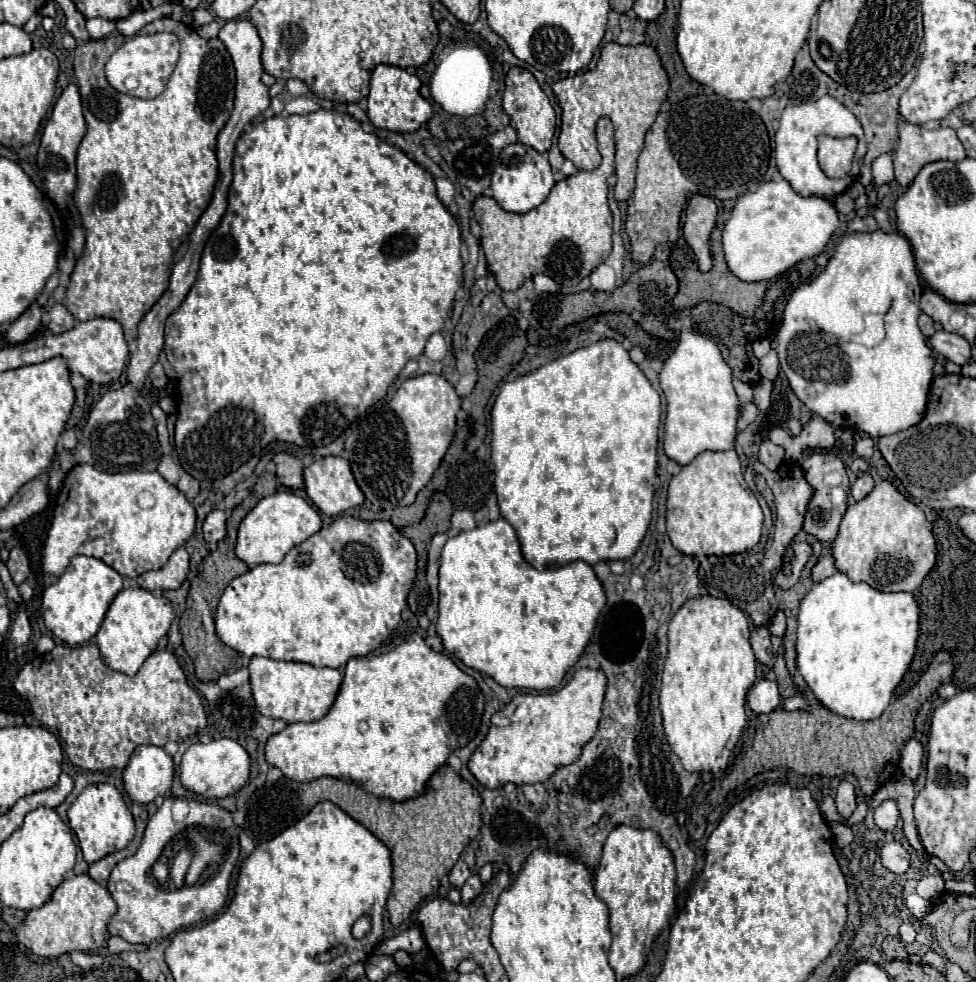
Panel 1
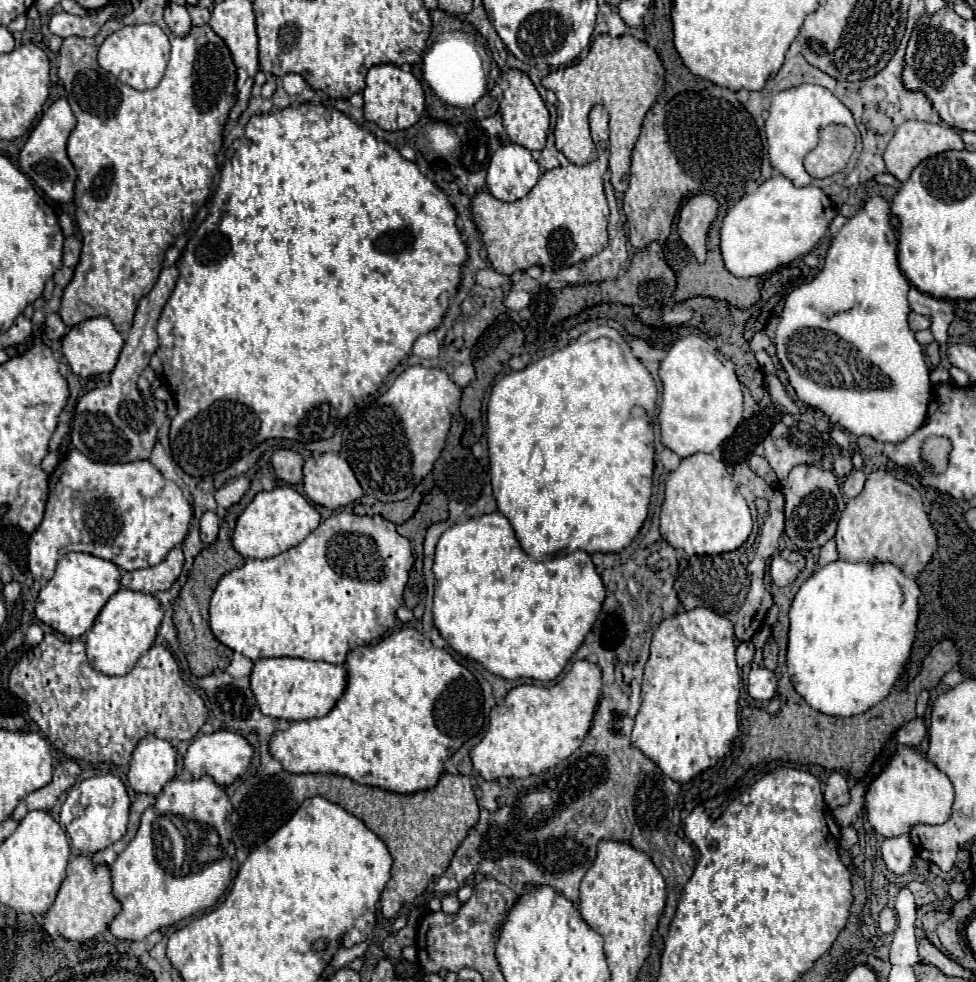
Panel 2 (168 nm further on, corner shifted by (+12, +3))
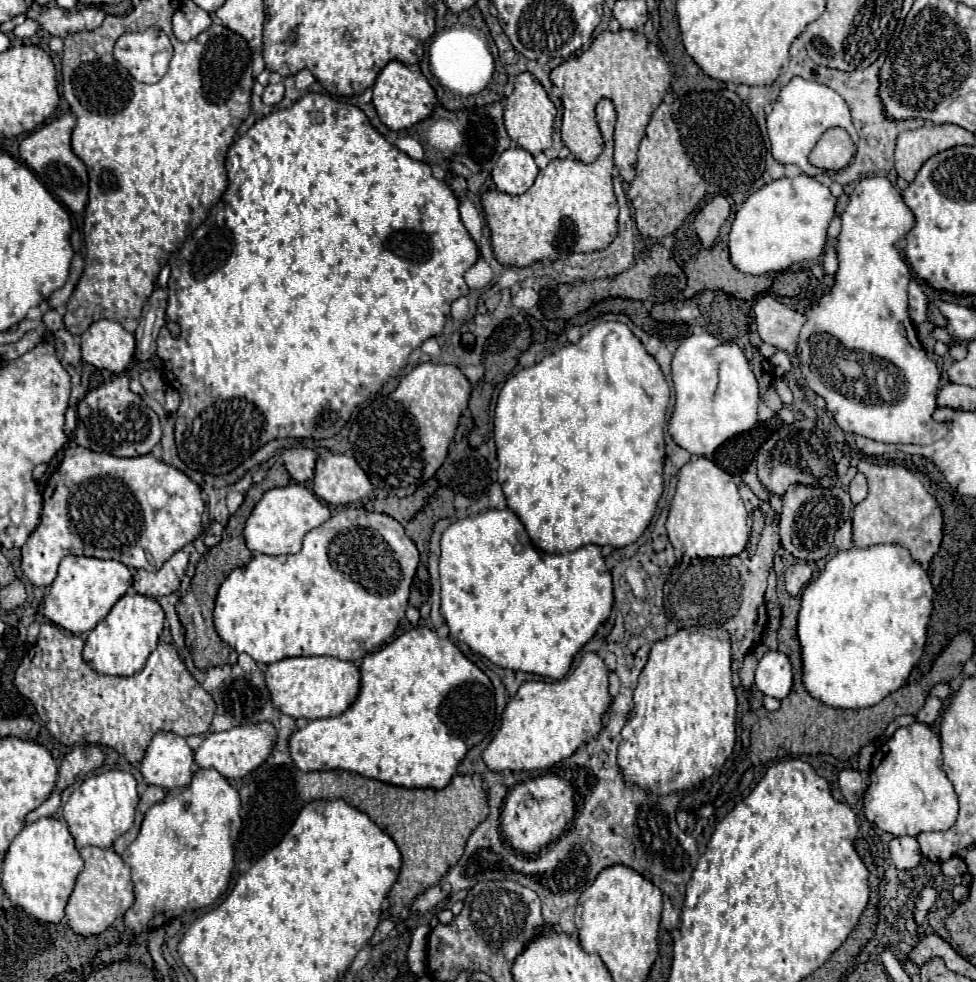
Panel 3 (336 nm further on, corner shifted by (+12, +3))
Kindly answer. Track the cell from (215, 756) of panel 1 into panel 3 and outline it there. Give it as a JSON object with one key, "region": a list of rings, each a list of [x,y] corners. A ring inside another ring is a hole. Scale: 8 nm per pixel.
{"region":[[[262,721],[262,723],[238,725],[222,733],[210,733],[194,757],[200,767],[206,767],[206,769],[214,767],[222,777],[240,779],[250,771],[254,771],[258,765],[262,765],[270,757],[274,745],[276,745],[276,729],[272,723]]]}

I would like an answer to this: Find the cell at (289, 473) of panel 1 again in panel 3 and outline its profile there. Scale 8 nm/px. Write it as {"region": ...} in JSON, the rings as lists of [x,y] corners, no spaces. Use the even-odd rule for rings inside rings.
{"region":[[[296,447],[296,449],[286,449],[282,453],[284,465],[290,473],[290,477],[296,483],[304,483],[310,481],[314,477],[314,465],[318,459],[318,453],[308,449],[308,447]]]}

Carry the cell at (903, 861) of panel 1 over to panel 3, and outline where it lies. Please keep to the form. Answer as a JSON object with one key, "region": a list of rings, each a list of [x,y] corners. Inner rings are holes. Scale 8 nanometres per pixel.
{"region":[[[896,837],[890,843],[890,855],[898,869],[914,869],[922,859],[916,837]]]}

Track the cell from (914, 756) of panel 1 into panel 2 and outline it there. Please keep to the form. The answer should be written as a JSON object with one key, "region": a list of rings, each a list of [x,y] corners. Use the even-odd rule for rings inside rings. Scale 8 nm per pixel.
{"region":[[[912,719],[910,723],[906,723],[902,729],[898,729],[896,733],[896,743],[902,743],[906,747],[916,747],[926,735],[926,727],[922,719]]]}

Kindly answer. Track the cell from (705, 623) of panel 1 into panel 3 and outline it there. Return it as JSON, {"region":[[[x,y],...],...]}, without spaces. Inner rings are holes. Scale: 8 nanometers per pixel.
{"region":[[[704,627],[680,629],[674,637],[668,637],[664,641],[656,641],[652,645],[648,663],[644,665],[644,669],[638,677],[638,685],[634,689],[634,717],[630,717],[630,721],[624,725],[622,741],[618,747],[618,767],[620,767],[620,773],[622,773],[626,787],[636,785],[636,787],[650,791],[650,793],[656,793],[656,795],[668,795],[668,793],[684,791],[684,789],[698,785],[702,779],[710,777],[718,767],[724,765],[724,761],[732,753],[732,747],[736,741],[736,727],[734,727],[734,723],[736,723],[736,693],[732,689],[732,667],[730,665],[732,665],[730,637],[728,637],[728,633],[724,633],[724,629],[704,629]]]}

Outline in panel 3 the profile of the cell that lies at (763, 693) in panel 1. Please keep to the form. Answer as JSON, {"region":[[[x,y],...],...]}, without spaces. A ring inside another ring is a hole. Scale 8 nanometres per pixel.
{"region":[[[780,651],[762,655],[756,667],[756,687],[770,697],[784,699],[792,689],[792,663]]]}

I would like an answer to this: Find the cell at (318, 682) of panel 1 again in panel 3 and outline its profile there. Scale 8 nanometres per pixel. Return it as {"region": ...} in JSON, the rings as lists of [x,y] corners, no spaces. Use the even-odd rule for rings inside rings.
{"region":[[[292,657],[268,665],[266,685],[272,693],[274,705],[290,717],[336,717],[342,715],[358,697],[360,669],[356,663],[336,657]]]}

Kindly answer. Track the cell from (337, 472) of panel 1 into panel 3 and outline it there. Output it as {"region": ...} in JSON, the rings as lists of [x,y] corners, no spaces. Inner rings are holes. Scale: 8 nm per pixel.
{"region":[[[332,453],[318,459],[314,493],[330,505],[348,505],[372,493],[372,483],[352,455]]]}

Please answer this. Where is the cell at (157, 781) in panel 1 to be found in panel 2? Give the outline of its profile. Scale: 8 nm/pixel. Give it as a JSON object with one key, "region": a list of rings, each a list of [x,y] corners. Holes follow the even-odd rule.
{"region":[[[146,735],[132,751],[128,767],[128,785],[136,793],[160,795],[162,787],[172,781],[176,771],[174,747],[154,735]]]}

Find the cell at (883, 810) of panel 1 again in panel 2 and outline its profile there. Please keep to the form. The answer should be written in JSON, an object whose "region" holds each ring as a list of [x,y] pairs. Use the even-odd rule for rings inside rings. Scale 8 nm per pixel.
{"region":[[[896,745],[892,761],[868,787],[864,809],[866,819],[878,835],[896,837],[908,833],[912,825],[918,823],[944,823],[952,807],[952,797],[954,789],[944,773],[940,773],[924,755],[916,753],[916,749],[904,749],[902,745]]]}

